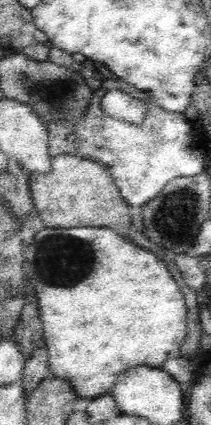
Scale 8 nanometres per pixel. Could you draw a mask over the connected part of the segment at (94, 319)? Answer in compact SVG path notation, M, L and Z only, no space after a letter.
M42 228L38 234L35 234L32 244L25 249L24 254L25 275L29 284L34 286L36 296L40 300L39 312L42 318L43 340L48 349L49 367L53 377L63 379L72 385L74 392L79 398L94 399L98 398L106 392L112 390L112 386L116 384L116 378L120 372L128 370L130 366L140 366L140 364L148 364L148 366L162 367L168 358L176 358L180 356L181 345L187 333L186 321L186 304L184 304L184 296L178 288L178 284L174 282L170 270L166 268L166 264L154 256L152 252L128 242L126 238L118 236L114 230L108 228Z

